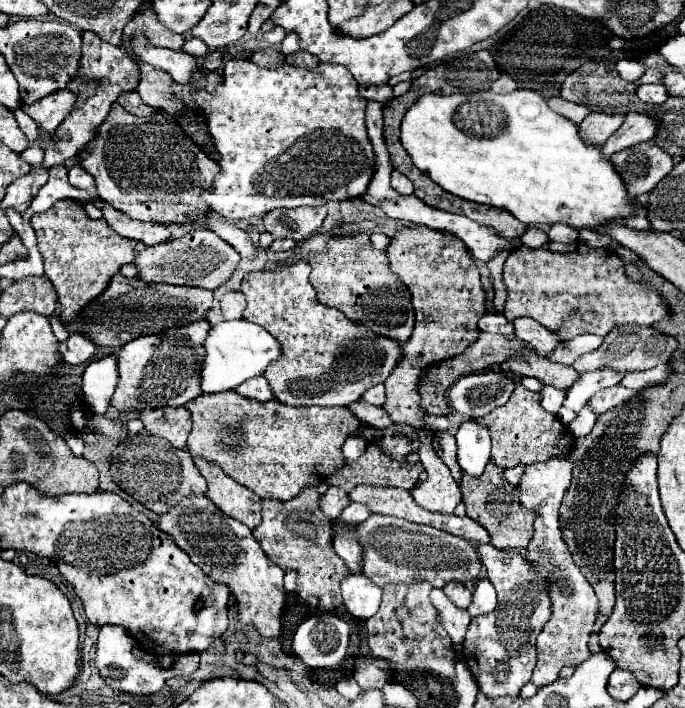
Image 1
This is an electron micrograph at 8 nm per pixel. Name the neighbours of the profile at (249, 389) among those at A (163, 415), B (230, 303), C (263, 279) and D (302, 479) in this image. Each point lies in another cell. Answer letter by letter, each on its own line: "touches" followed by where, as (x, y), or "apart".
A: apart
B: apart
C: touches (269, 385)
D: touches (252, 398)

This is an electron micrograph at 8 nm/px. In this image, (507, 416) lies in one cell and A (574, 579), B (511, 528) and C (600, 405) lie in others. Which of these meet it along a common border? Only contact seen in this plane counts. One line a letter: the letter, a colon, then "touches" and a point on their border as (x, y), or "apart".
A: touches (547, 458)
B: touches (497, 464)
C: apart

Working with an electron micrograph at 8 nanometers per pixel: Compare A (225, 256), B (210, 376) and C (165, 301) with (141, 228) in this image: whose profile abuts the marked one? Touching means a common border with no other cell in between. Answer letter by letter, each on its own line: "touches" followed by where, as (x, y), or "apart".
A: touches (158, 243)
B: apart
C: apart

